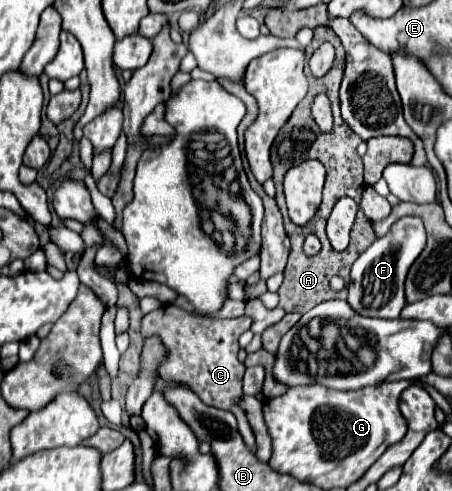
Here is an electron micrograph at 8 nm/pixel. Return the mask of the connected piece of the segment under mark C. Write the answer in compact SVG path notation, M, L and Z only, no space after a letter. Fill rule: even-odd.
M162 306L142 318L142 336L158 334L168 350L168 360L160 368L160 378L168 384L186 384L190 386L204 404L228 410L238 418L238 430L244 436L246 446L256 452L256 438L252 426L246 418L246 412L238 406L242 392L244 364L238 360L238 336L250 328L252 320L248 316L220 320L220 318L196 318L194 314L182 310L180 306Z

